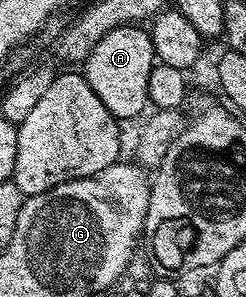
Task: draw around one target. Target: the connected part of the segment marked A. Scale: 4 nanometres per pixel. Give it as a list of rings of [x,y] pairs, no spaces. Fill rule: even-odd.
[[[128,25],[105,33],[105,37],[101,37],[97,45],[93,45],[81,64],[83,78],[87,80],[93,93],[101,97],[101,105],[105,105],[105,109],[109,109],[109,113],[119,121],[135,119],[149,107],[149,73],[157,60],[150,30],[143,28],[142,31],[141,28],[139,25]]]

